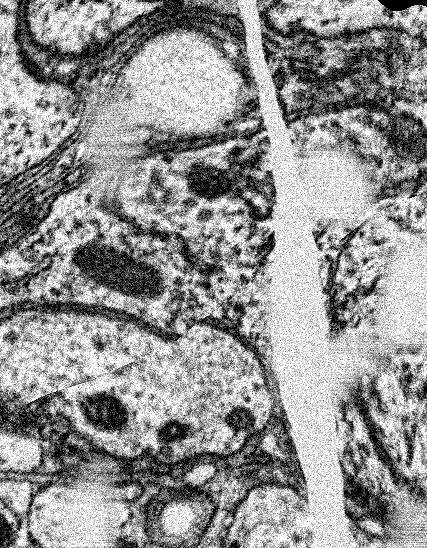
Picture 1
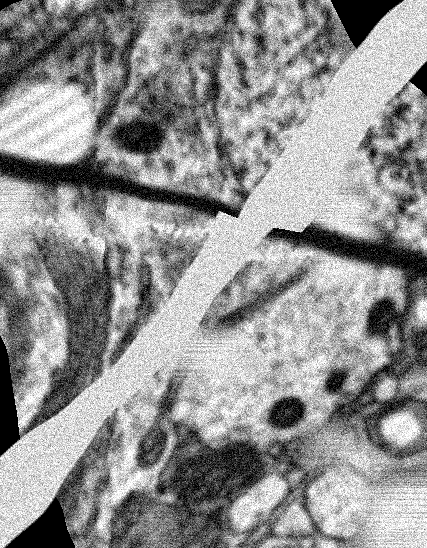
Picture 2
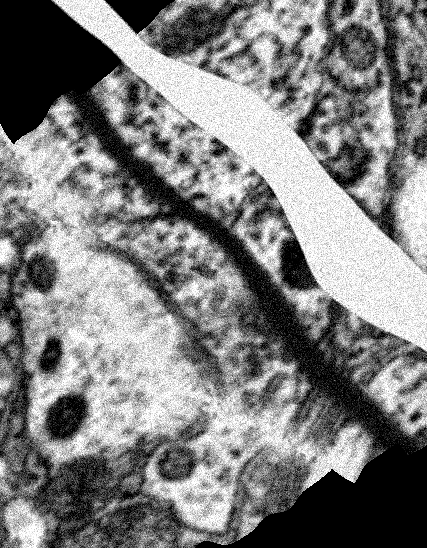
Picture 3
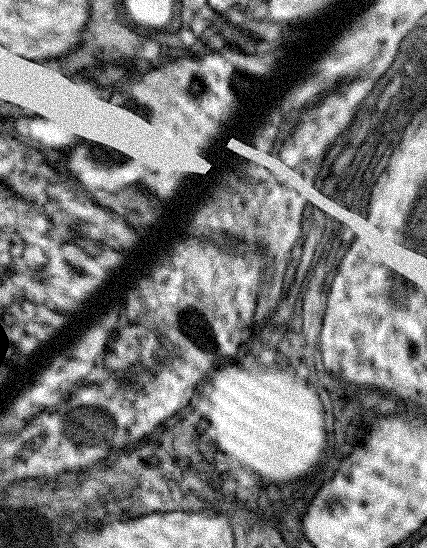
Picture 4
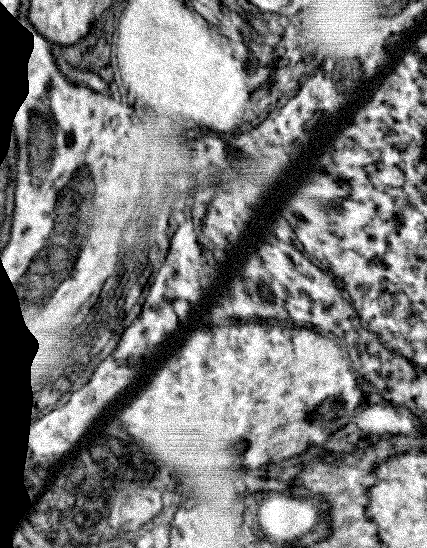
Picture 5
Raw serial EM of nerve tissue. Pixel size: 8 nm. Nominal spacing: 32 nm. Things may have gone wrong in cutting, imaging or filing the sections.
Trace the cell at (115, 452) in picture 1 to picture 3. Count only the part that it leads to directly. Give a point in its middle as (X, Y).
(108, 368)

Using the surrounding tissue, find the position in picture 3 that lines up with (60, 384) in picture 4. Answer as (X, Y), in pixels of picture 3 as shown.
(319, 51)

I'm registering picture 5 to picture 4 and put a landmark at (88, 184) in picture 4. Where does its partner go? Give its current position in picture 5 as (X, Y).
(349, 374)

